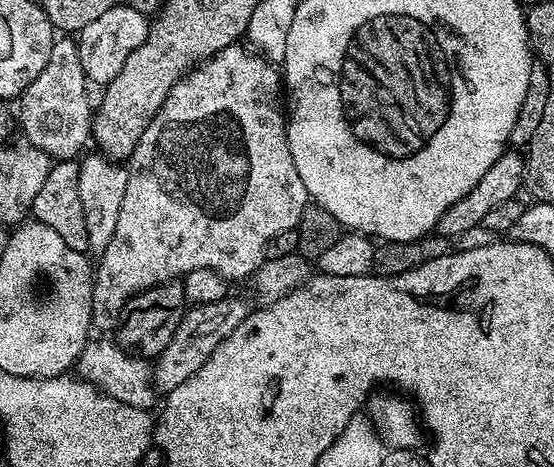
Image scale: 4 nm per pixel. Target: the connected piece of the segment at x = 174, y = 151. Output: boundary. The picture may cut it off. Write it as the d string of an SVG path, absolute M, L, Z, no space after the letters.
M235 44L228 48L224 48L219 54L214 55L213 58L209 58L206 62L201 62L199 66L188 71L188 73L170 89L168 96L164 100L164 104L160 108L160 112L156 112L152 124L148 124L144 136L140 136L140 144L136 144L134 154L128 160L128 169L130 171L130 175L128 176L128 188L124 188L124 204L120 204L120 217L116 219L116 232L112 232L112 240L108 240L106 250L97 259L96 269L94 270L94 287L92 288L92 326L95 331L106 332L106 329L108 329L110 325L111 329L111 327L115 325L116 319L121 315L126 303L130 298L134 297L134 295L141 293L143 290L150 290L156 286L160 286L163 283L181 279L188 272L192 272L192 268L212 268L216 272L220 272L220 276L224 276L227 280L234 280L234 278L249 279L254 273L256 273L256 271L258 271L260 264L266 260L265 248L267 247L268 240L272 239L272 236L276 236L277 233L285 232L288 229L297 227L300 216L308 204L308 195L304 188L304 180L300 180L300 172L296 172L296 164L292 164L292 152L288 152L288 136L286 135L287 115L284 113L284 102L280 97L284 90L284 82L280 77L279 67L275 65L275 63L267 62L265 58L259 56L253 49L247 48L245 45L243 46L244 47L242 47L242 44Z

